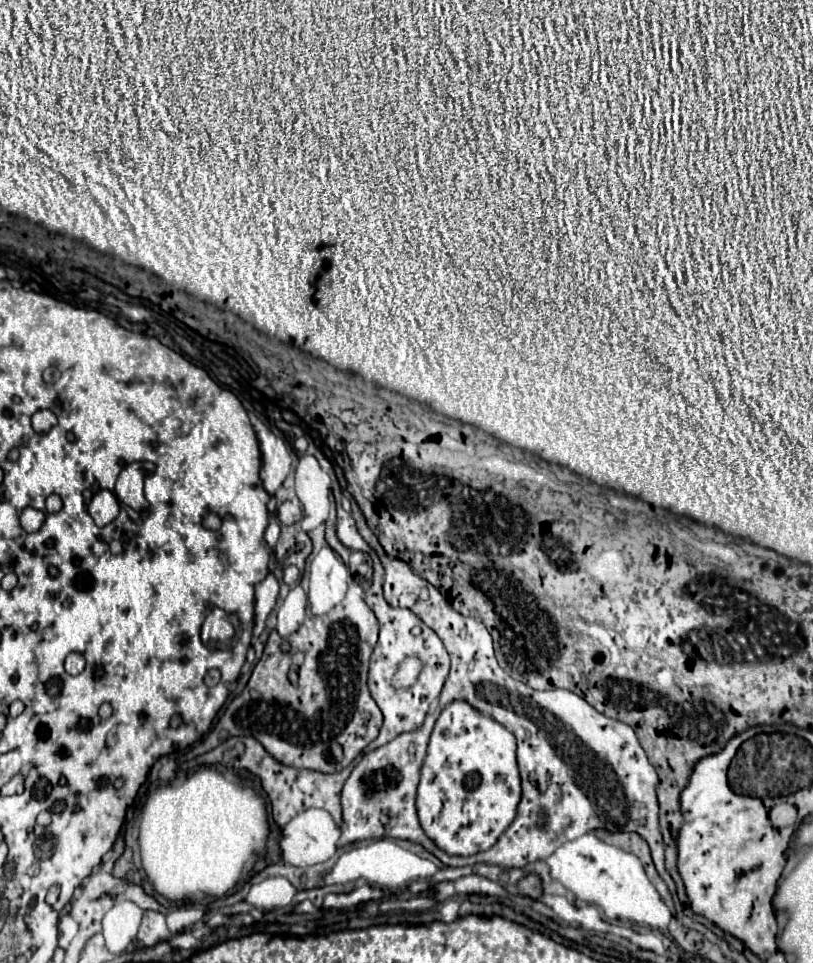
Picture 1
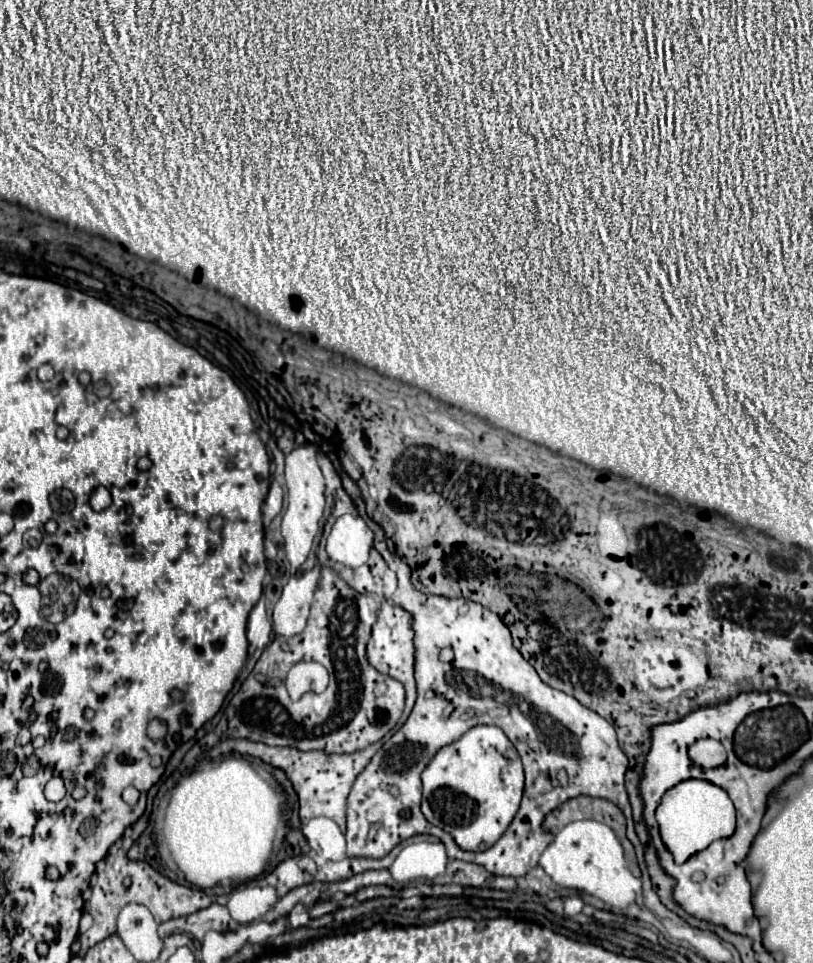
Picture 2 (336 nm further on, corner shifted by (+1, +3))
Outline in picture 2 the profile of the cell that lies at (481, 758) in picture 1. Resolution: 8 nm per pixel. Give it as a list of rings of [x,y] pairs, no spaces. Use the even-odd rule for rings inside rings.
[[[478,725],[466,731],[458,741],[442,747],[434,755],[434,759],[422,773],[422,785],[422,813],[428,823],[448,831],[460,845],[460,849],[486,851],[502,837],[502,833],[518,813],[520,799],[524,793],[524,773],[522,763],[518,759],[518,751],[514,751],[514,745],[510,743],[510,739],[506,739],[504,731],[500,727]]]

